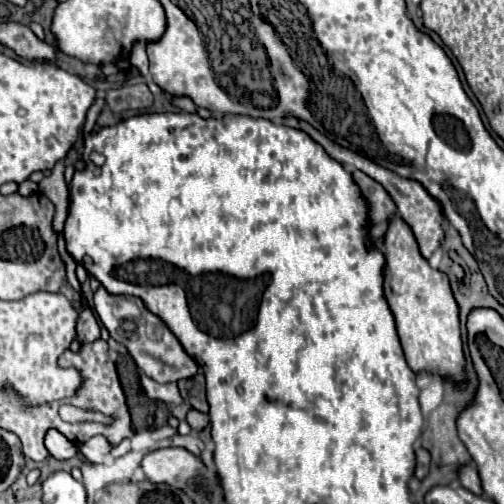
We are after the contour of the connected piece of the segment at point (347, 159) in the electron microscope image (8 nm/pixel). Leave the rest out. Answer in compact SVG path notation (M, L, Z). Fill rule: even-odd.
M327 138L323 140L323 144L325 144L325 150L327 150L335 160L339 160L339 162L343 162L343 164L353 164L355 168L363 170L367 176L371 176L373 180L377 180L379 184L383 184L383 188L385 188L385 190L391 194L391 198L395 200L397 210L399 210L399 216L411 226L415 238L419 238L419 250L421 250L421 254L423 254L425 258L431 258L431 254L443 244L445 234L447 234L447 220L445 220L445 216L443 216L443 210L441 210L441 206L439 206L439 200L431 198L431 194L427 194L427 190L423 190L423 184L421 184L421 182L415 182L415 180L409 180L409 178L401 178L401 176L393 174L391 170L387 170L387 168L383 168L383 166L371 162L369 158L363 158L361 154L355 154L355 152L351 152L351 150L347 150L347 148L339 148L335 142L331 142L331 140L327 140Z

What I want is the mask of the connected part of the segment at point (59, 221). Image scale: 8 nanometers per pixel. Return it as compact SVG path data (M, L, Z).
M57 162L51 176L43 178L39 182L39 190L55 204L57 212L55 212L55 220L53 220L53 228L57 230L57 234L63 230L65 220L67 220L67 210L69 210L69 190L63 178L63 162Z

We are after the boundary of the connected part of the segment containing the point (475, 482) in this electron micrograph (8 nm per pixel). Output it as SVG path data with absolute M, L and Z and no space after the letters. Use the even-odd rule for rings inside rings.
M467 464L463 466L463 470L459 470L459 482L463 488L467 488L469 492L481 496L483 494L483 488L481 488L481 478L479 478L479 472L475 466Z

